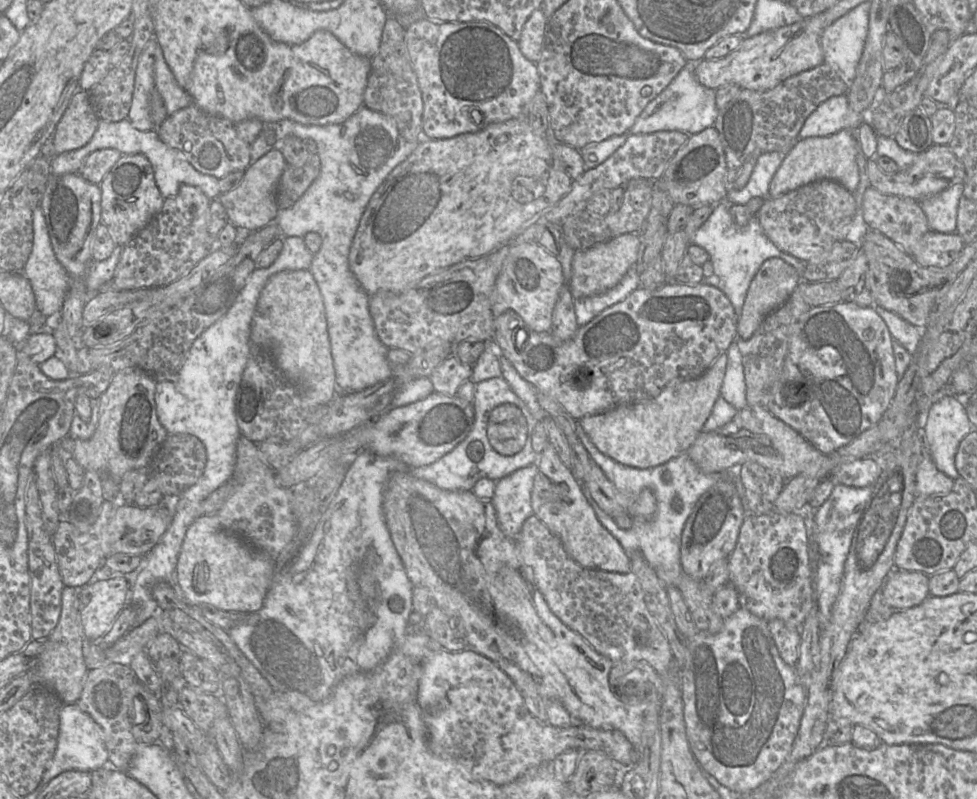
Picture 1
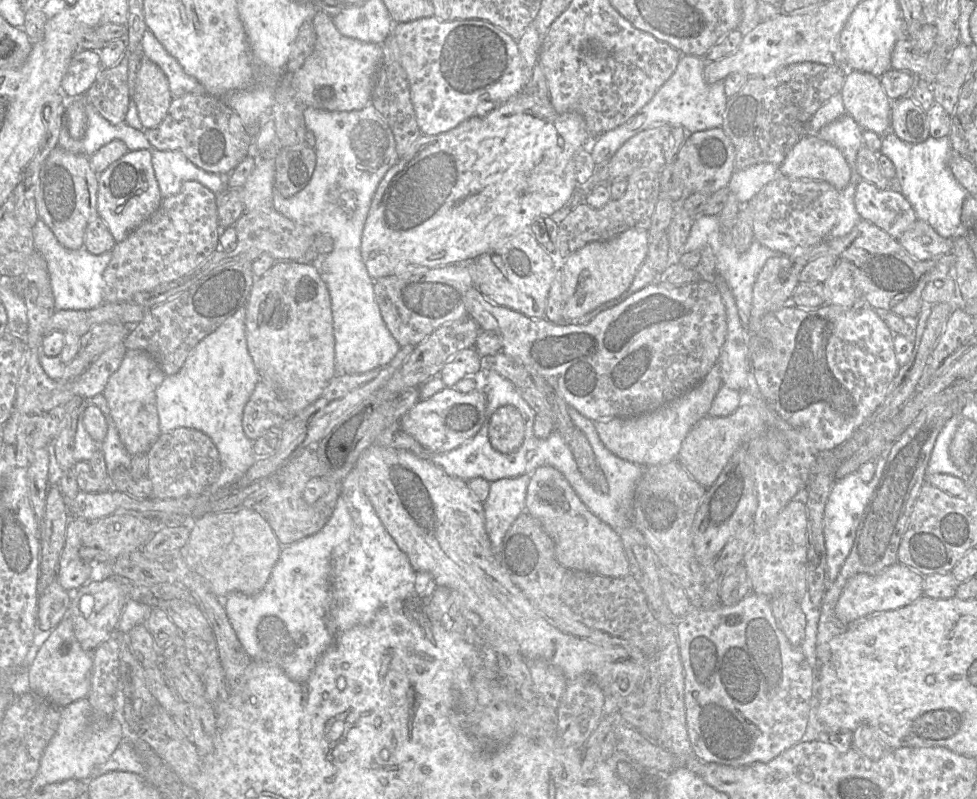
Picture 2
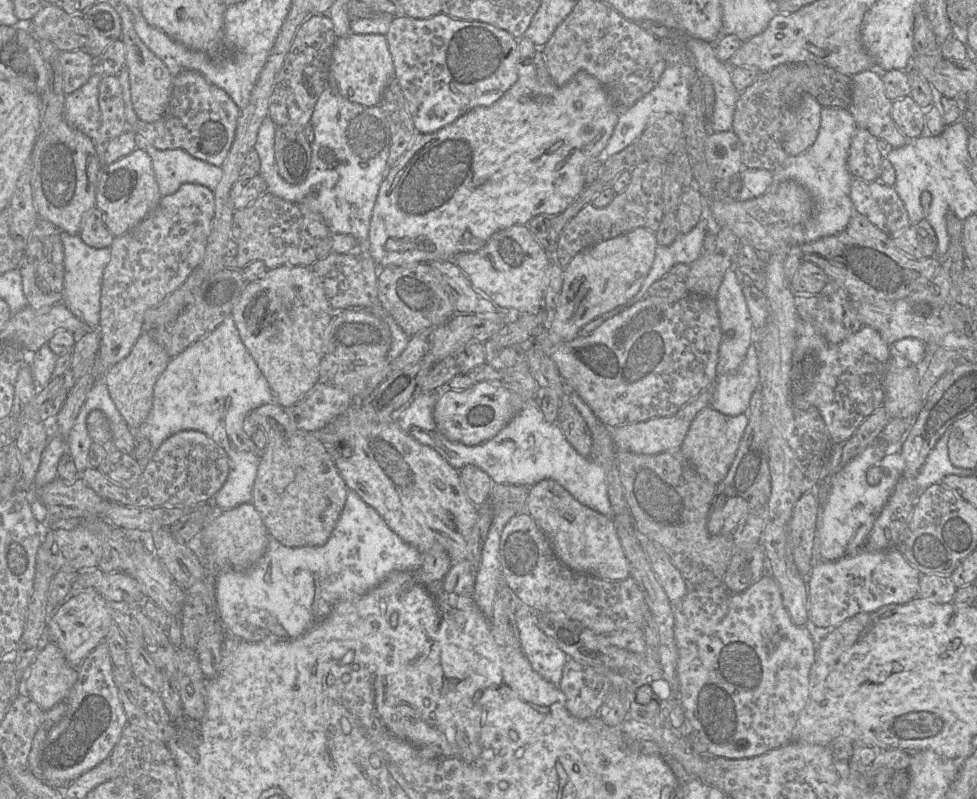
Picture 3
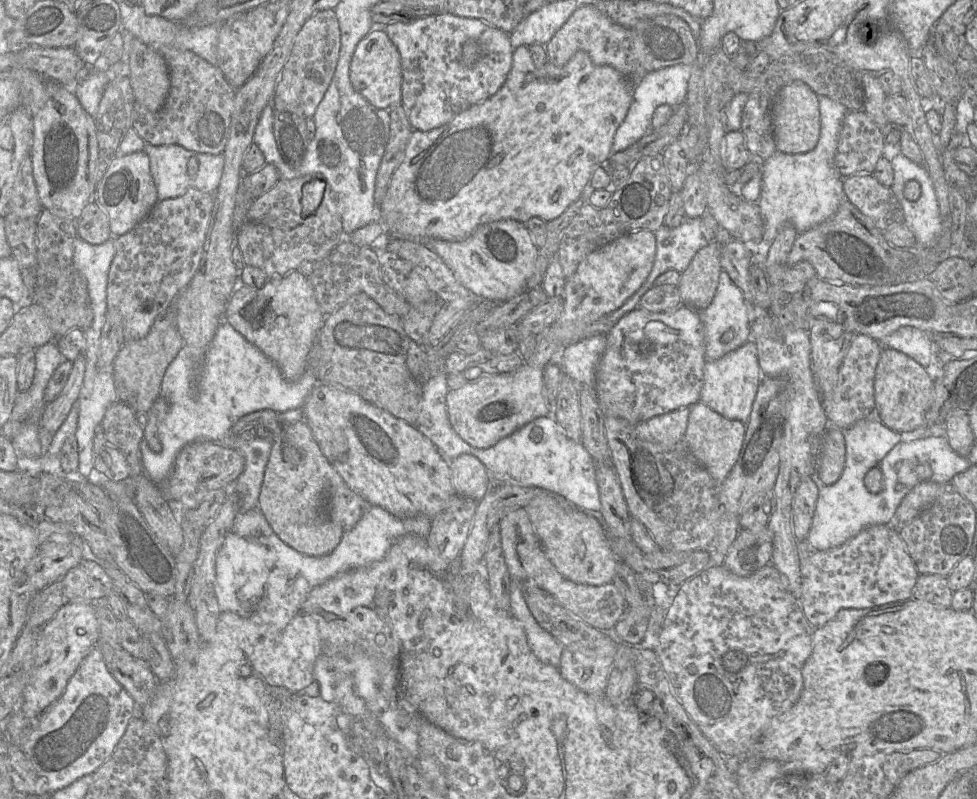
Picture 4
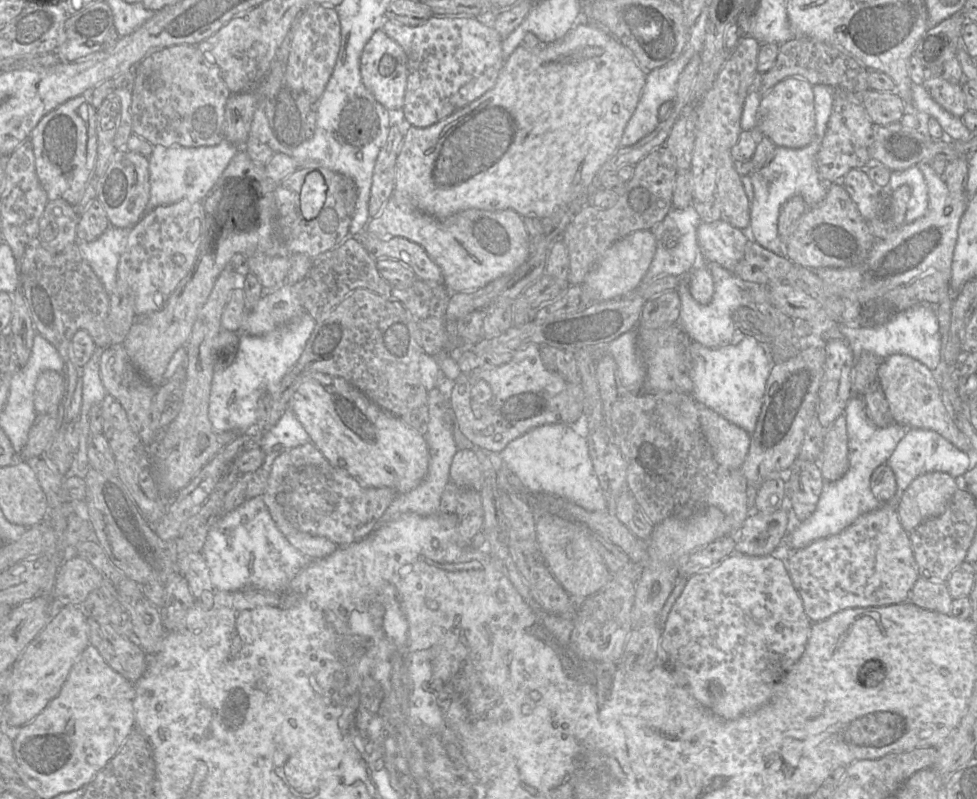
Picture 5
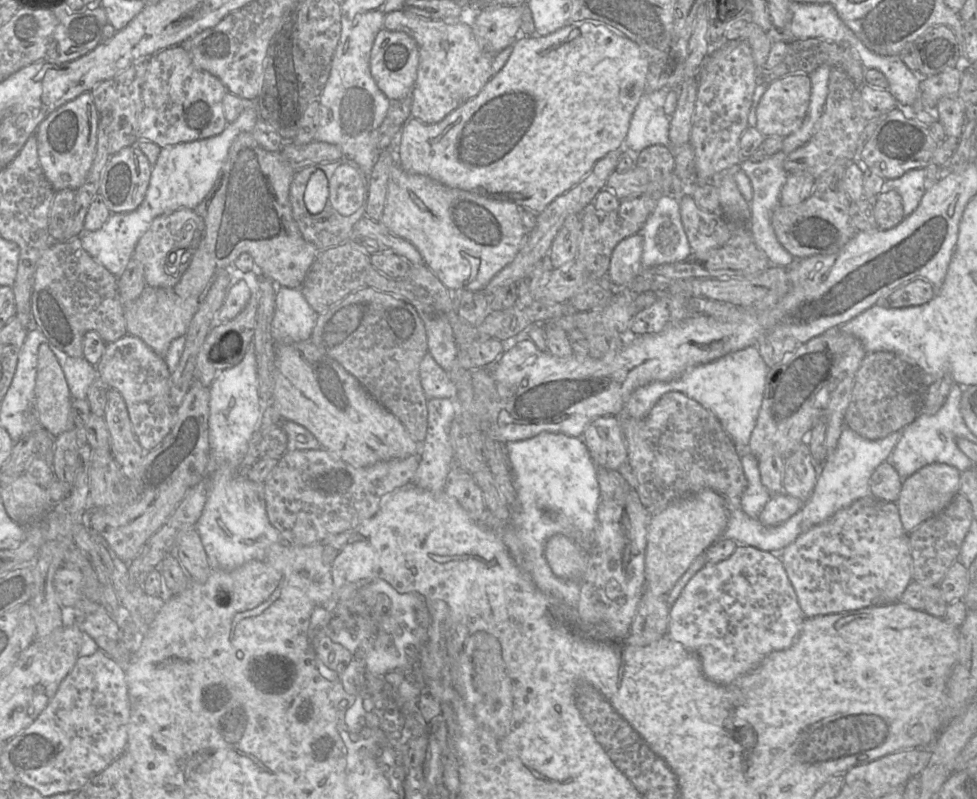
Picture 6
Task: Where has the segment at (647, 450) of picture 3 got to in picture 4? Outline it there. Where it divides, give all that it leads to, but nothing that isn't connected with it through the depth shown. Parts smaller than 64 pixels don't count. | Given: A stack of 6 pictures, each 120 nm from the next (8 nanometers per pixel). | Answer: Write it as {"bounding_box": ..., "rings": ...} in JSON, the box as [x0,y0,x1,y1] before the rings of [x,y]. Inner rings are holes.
{"bounding_box":[635,407,690,445],"rings":[[[690,407],[680,408],[637,424],[635,433],[644,441],[673,445],[683,440],[689,415]]]}

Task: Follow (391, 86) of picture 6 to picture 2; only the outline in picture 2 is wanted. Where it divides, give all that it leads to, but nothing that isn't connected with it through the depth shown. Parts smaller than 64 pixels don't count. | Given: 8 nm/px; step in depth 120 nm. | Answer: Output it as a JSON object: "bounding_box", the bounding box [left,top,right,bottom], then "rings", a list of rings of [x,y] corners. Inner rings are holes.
{"bounding_box":[293,11,383,112],"rings":[[[317,11],[313,20],[316,41],[312,53],[293,74],[293,87],[306,108],[329,112],[362,110],[371,103],[376,73],[383,56],[382,44],[343,36],[332,18]]]}

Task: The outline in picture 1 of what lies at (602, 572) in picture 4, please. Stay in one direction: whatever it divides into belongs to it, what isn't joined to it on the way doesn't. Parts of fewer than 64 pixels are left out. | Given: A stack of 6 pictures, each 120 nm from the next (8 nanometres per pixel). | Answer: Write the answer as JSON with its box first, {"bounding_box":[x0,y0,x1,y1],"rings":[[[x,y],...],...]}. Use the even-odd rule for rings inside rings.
{"bounding_box":[531,442,631,574],"rings":[[[549,442],[539,454],[535,465],[537,474],[531,493],[533,515],[561,540],[567,554],[582,567],[620,574],[629,573],[631,564],[628,554],[599,522],[582,492],[582,485],[561,462]]]}

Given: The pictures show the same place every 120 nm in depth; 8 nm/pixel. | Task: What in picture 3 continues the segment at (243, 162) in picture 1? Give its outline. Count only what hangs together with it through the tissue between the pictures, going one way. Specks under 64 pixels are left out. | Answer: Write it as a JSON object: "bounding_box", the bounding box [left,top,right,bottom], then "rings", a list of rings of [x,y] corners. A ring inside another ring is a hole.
{"bounding_box":[130,70,240,166],"rings":[[[183,70],[173,77],[171,98],[163,116],[152,123],[138,120],[130,129],[146,138],[156,149],[182,149],[197,159],[222,166],[234,140],[240,110],[223,89],[194,70]]]}

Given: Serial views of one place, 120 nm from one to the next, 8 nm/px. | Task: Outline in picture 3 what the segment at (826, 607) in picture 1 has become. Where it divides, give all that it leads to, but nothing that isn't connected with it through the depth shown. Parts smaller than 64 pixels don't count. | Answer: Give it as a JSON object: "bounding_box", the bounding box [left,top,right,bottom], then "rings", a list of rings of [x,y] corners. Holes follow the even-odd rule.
{"bounding_box":[815,442,905,561],"rings":[[[875,442],[833,475],[827,498],[821,504],[818,516],[815,557],[836,561],[863,548],[875,520],[901,477],[904,466],[905,462],[899,451],[899,445],[886,447],[881,442]],[[875,465],[880,466],[882,478],[879,484],[872,486],[867,482],[866,473]]]}

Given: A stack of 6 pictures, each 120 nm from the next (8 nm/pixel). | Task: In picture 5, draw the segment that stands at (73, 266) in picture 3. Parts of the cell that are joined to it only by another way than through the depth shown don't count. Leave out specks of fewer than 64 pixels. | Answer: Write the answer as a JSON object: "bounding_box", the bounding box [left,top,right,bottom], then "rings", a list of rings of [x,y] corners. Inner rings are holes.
{"bounding_box":[77,225,130,297],"rings":[[[112,225],[94,241],[77,241],[81,255],[90,265],[110,297],[116,291],[117,267],[124,252],[130,229]]]}

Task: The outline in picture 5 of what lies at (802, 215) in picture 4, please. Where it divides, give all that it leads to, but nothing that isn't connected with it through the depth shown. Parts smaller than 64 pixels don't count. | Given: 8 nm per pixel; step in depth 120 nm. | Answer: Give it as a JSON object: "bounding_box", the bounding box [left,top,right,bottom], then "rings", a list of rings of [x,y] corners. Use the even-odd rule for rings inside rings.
{"bounding_box":[747,84,835,256],"rings":[[[817,84],[812,86],[815,109],[815,136],[812,142],[799,149],[776,147],[772,161],[750,176],[754,199],[750,206],[750,225],[747,232],[749,239],[779,256],[785,256],[785,245],[778,234],[778,219],[781,206],[790,198],[800,196],[808,208],[820,204],[827,193],[827,184],[819,176],[816,158],[825,136],[831,116],[835,89],[831,86]]]}

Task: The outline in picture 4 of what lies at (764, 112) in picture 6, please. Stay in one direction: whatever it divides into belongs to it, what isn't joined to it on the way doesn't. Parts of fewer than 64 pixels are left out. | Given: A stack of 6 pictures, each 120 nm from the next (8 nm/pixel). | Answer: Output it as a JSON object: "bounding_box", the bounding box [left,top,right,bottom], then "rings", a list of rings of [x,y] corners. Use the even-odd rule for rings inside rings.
{"bounding_box":[771,81,820,154],"rings":[[[794,81],[783,87],[773,100],[771,118],[777,151],[786,154],[802,154],[812,151],[820,136],[820,112],[818,95],[802,81]]]}

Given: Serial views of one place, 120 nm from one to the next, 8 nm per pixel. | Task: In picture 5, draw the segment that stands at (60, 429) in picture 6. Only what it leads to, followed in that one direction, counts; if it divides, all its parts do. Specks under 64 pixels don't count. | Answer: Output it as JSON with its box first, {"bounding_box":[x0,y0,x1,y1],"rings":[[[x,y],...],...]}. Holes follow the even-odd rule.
{"bounding_box":[34,369,63,414],"rings":[[[50,369],[41,372],[34,391],[34,407],[37,414],[56,412],[63,394],[63,374]]]}

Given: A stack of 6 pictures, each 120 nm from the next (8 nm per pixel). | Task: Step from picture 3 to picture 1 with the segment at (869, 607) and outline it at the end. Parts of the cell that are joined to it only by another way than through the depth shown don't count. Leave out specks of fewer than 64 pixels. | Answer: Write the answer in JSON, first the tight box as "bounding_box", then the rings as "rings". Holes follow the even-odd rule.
{"bounding_box":[882,569,930,610],"rings":[[[894,569],[882,588],[884,603],[896,610],[921,604],[930,595],[929,578],[919,571]]]}

